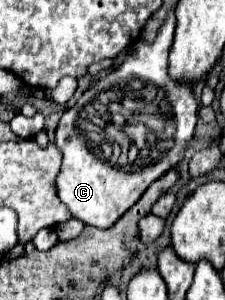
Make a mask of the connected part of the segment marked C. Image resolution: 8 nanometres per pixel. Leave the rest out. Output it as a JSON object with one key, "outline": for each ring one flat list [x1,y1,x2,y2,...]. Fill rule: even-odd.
{"outline":[[168,17,168,19,164,21,164,25,160,27,160,31,158,31,154,43,148,44,142,43,142,41,136,43,136,41,134,41,131,47,133,53,128,55,128,59,126,59,114,73,106,75,106,77,100,79,94,87,90,87,90,89,78,99,78,103,76,103,70,111,66,111,66,113,62,115,62,119,60,119,60,123,58,123,56,131,54,131,52,143,54,143,54,145,60,149,60,153,62,153,62,167,60,167,60,173,58,173,58,177,56,177,58,197,60,197,60,201,68,207,68,211,72,213,72,217,74,217,74,219,80,219,80,221,86,223,86,225,92,225,92,227,98,227,98,229,108,229,108,227,112,227,112,225,140,199,140,195,148,189,148,185,150,185,152,181,156,181,156,179,162,177,168,169,172,169,174,165,180,163,180,159,184,157,186,147,188,147,190,141,192,141,194,127,196,127,196,119,198,119,196,99,194,99,192,89,190,89,188,85,180,85,180,83,176,83,174,79,168,77,168,58,170,47,172,47,172,39,174,39,174,27,176,27,176,19,174,19,174,17],[120,137,124,137,124,139,122,139,124,145,130,143,126,151,120,151,120,149,122,149,122,147,120,147]]}

